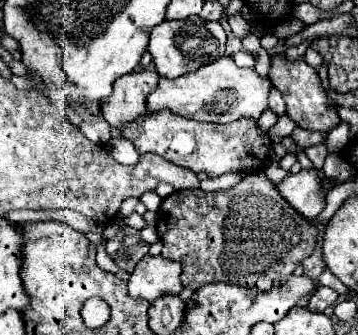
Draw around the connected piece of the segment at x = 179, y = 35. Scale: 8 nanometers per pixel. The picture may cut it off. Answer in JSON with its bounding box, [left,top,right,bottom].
[149,17,225,77]

